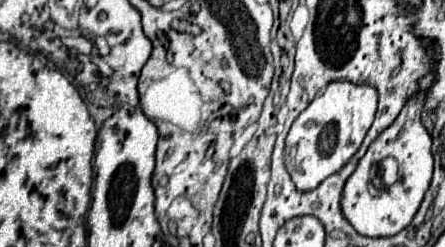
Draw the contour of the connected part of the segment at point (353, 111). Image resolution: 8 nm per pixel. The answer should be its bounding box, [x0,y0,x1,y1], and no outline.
[284,80,378,190]

